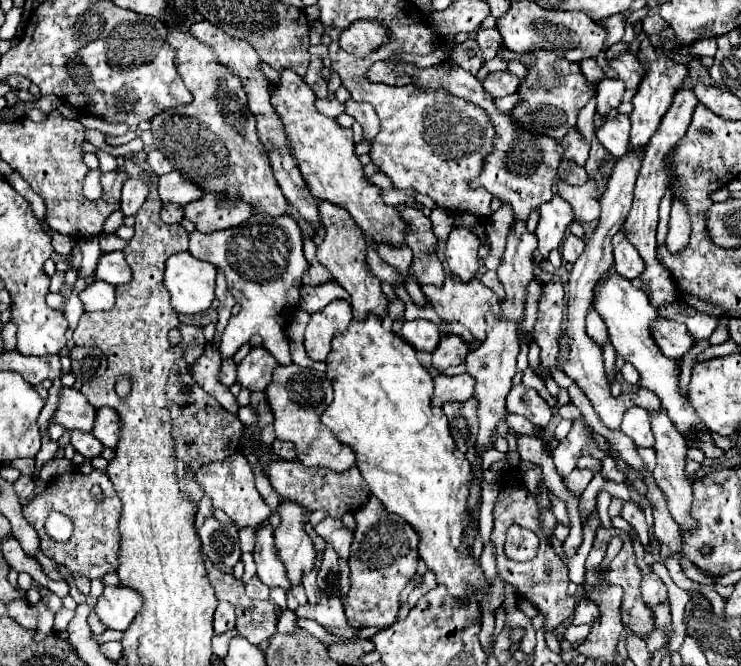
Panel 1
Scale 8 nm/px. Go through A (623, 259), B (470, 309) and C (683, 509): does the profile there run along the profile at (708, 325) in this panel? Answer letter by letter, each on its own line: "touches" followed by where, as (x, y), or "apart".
A: touches (623, 276)
B: apart
C: touches (673, 422)

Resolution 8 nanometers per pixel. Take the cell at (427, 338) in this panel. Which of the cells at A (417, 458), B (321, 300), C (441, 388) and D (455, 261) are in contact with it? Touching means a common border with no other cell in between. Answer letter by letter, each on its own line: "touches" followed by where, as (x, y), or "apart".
A: touches (407, 342)
B: apart
C: apart
D: apart

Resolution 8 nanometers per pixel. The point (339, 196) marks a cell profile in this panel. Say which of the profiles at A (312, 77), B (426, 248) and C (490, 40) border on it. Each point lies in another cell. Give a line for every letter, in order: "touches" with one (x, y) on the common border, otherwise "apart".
A: touches (310, 87)
B: touches (408, 227)
C: apart

